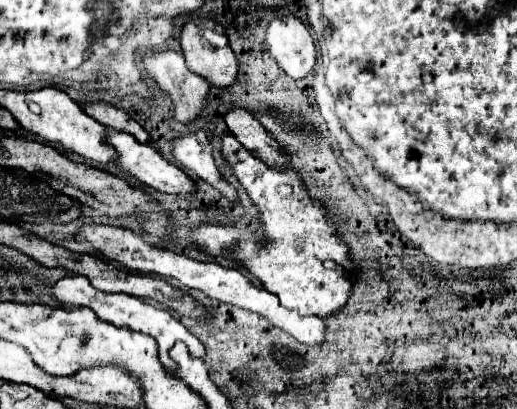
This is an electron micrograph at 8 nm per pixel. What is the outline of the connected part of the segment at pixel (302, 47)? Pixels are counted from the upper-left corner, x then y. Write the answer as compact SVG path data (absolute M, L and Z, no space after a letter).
M297 16L273 18L267 30L267 42L269 52L291 78L303 80L313 72L317 62L315 42Z

